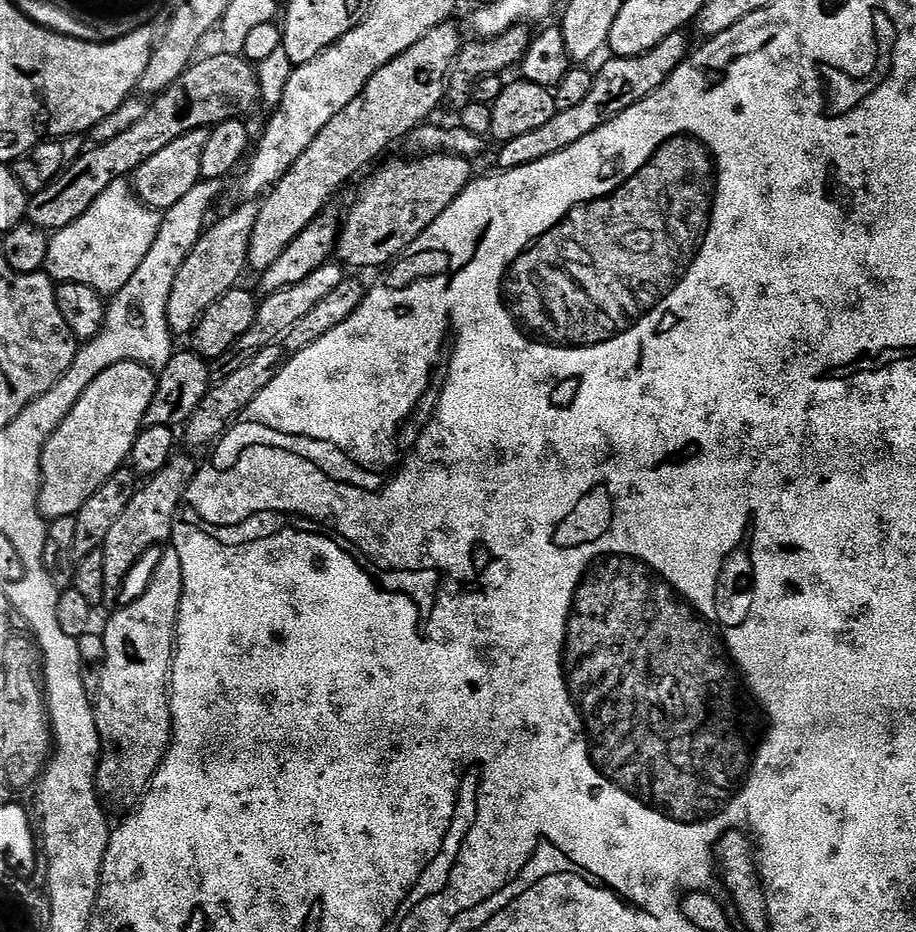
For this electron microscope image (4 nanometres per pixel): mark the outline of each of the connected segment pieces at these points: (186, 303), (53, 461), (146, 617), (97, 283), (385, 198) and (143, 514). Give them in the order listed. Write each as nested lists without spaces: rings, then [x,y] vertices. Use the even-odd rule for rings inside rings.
[[[252,202],[241,203],[241,208],[222,217],[216,225],[205,227],[204,234],[198,238],[194,250],[190,250],[190,258],[182,262],[182,270],[174,278],[174,290],[170,290],[170,302],[166,306],[168,328],[173,337],[191,337],[198,326],[202,314],[222,294],[241,283],[240,275],[248,268],[248,251],[250,238],[254,234],[254,222],[258,222],[259,207]]]
[[[127,360],[102,370],[102,374],[86,386],[74,410],[66,414],[42,450],[40,513],[45,521],[75,516],[82,502],[86,502],[110,474],[129,463],[136,436],[145,427],[144,419],[150,408],[150,398],[154,398],[156,377],[153,369]]]
[[[168,546],[161,552],[164,553],[144,593],[118,609],[102,628],[106,654],[100,669],[100,691],[94,696],[96,729],[100,735],[95,782],[97,793],[107,803],[109,800],[112,804],[135,805],[148,791],[172,743],[170,669],[184,583],[178,550]]]
[[[127,179],[115,180],[85,215],[51,235],[44,270],[55,283],[86,285],[103,296],[113,296],[130,282],[160,226],[161,213],[142,204]]]
[[[434,152],[412,159],[416,160],[381,163],[357,194],[352,209],[343,217],[336,237],[335,255],[341,256],[339,259],[349,269],[383,269],[391,265],[474,179],[473,161],[468,158]]]
[[[174,454],[158,474],[147,477],[145,486],[137,487],[130,506],[126,506],[122,518],[114,522],[103,546],[106,589],[114,590],[132,572],[132,567],[151,550],[155,544],[164,546],[172,539],[172,523],[184,502],[188,483],[196,474],[197,465],[188,456]]]

